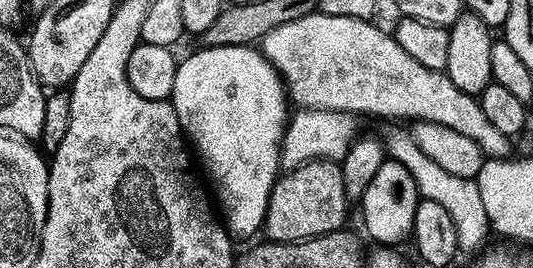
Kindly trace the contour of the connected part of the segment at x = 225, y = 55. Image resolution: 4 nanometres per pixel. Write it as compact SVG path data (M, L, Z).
M252 46L200 48L197 54L177 65L170 101L195 157L198 162L200 157L205 172L216 185L215 201L229 235L236 240L259 235L264 228L272 186L282 170L280 141L284 139L284 128L290 117L290 102L280 74L269 65L263 53Z

